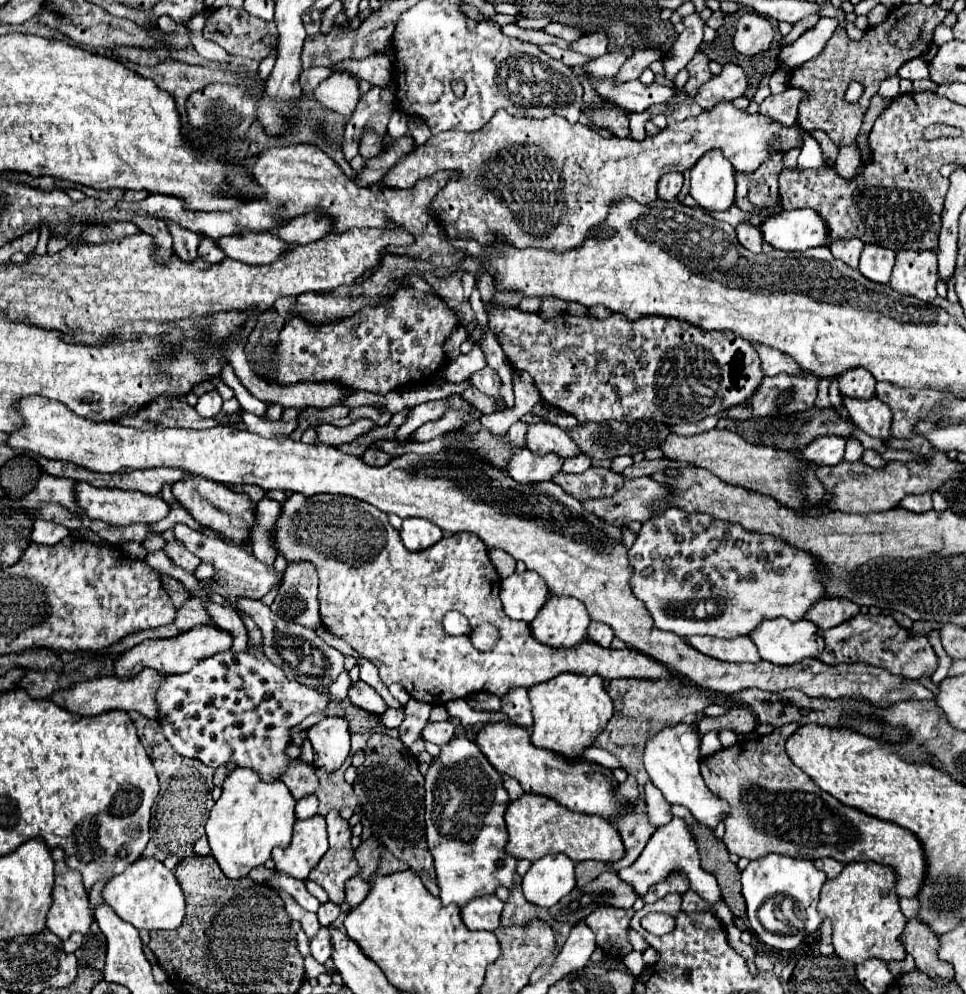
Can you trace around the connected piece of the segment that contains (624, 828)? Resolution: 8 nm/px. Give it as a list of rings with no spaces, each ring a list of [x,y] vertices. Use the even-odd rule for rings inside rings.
[[[643,793],[637,797],[635,811],[631,811],[629,815],[617,821],[617,829],[625,845],[625,857],[607,865],[607,871],[615,871],[615,873],[631,865],[639,857],[643,847],[647,845],[647,839],[651,839],[651,835],[657,831],[657,827],[651,825],[647,819],[647,803],[645,803]]]

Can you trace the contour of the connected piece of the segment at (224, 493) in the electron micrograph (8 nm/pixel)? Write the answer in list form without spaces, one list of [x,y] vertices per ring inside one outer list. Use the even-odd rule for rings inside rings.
[[[185,477],[181,481],[177,481],[173,485],[173,495],[175,499],[191,513],[191,517],[213,529],[215,533],[219,533],[221,537],[229,537],[235,545],[241,545],[241,541],[245,539],[245,535],[251,531],[249,527],[253,525],[253,505],[251,505],[251,499],[243,493],[233,493],[229,487],[217,483],[217,481],[211,481],[211,479],[205,479],[205,477]]]

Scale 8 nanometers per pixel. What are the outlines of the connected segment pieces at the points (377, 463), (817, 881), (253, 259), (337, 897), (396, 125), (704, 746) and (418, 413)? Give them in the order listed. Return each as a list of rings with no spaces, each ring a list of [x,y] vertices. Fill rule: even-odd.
[[[367,449],[365,455],[363,455],[363,461],[367,465],[373,465],[373,467],[383,467],[391,461],[391,455],[385,453],[385,451],[375,451],[375,449]]]
[[[767,855],[763,859],[755,859],[747,865],[747,869],[741,873],[741,883],[743,883],[743,897],[747,903],[747,915],[751,921],[751,929],[757,935],[759,941],[763,941],[765,945],[773,947],[773,949],[783,949],[783,951],[793,951],[795,947],[799,947],[803,943],[803,939],[817,931],[823,917],[817,911],[817,903],[819,903],[819,891],[823,887],[823,883],[827,881],[827,877],[823,875],[823,871],[819,871],[813,861],[807,859],[787,859],[783,855]],[[777,895],[783,897],[791,897],[793,905],[795,905],[795,913],[799,913],[799,921],[803,923],[803,927],[799,927],[799,931],[795,933],[795,929],[791,929],[793,933],[769,933],[757,919],[757,911],[759,907],[767,901],[773,899]]]
[[[247,233],[219,239],[217,245],[227,257],[249,265],[269,265],[289,251],[287,243],[279,241],[273,233]]]
[[[331,809],[327,815],[325,815],[325,821],[327,821],[327,831],[329,831],[329,851],[323,855],[323,859],[319,861],[319,865],[315,867],[315,871],[311,871],[309,879],[319,883],[327,893],[329,893],[329,899],[337,905],[341,905],[345,901],[345,883],[359,875],[361,873],[361,867],[357,865],[355,861],[355,849],[351,847],[351,827],[349,827],[349,821],[345,821],[337,809]]]
[[[394,111],[387,127],[387,133],[393,138],[393,140],[396,140],[407,135],[408,132],[409,128],[406,115],[402,112]]]
[[[711,731],[711,733],[703,735],[703,739],[701,739],[701,757],[703,757],[703,759],[705,759],[707,755],[713,755],[713,753],[719,751],[719,749],[723,749],[723,745],[719,743],[717,731]]]
[[[441,399],[441,401],[427,401],[427,403],[421,403],[413,409],[413,413],[407,417],[407,421],[399,427],[399,431],[395,433],[397,437],[403,437],[411,431],[417,431],[423,423],[429,423],[429,421],[437,421],[445,415],[449,407],[449,401],[447,399]]]

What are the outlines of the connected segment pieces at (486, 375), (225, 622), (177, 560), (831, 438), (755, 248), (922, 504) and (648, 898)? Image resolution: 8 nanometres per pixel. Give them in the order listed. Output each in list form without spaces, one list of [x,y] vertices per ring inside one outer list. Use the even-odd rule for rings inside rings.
[[[489,366],[481,369],[481,371],[477,371],[477,373],[473,373],[469,377],[469,383],[479,389],[479,391],[483,391],[483,393],[487,393],[487,395],[491,395],[491,397],[495,397],[495,399],[501,401],[501,381],[497,373]]]
[[[207,602],[206,605],[207,612],[216,625],[232,635],[232,649],[239,652],[247,651],[248,631],[239,613],[231,606],[223,607],[215,602]]]
[[[171,539],[171,541],[165,541],[165,547],[163,551],[167,553],[167,557],[173,561],[173,565],[181,567],[185,573],[189,575],[195,575],[197,567],[201,565],[199,557],[195,557],[193,553],[189,553],[177,539]]]
[[[825,435],[809,443],[803,453],[809,461],[815,461],[817,465],[837,465],[845,453],[845,439],[835,435]]]
[[[741,223],[737,227],[737,239],[739,243],[749,249],[751,253],[761,253],[761,247],[763,247],[763,237],[759,235],[759,229],[749,225],[749,223]]]
[[[929,493],[907,495],[907,497],[903,497],[903,501],[899,505],[909,509],[909,511],[915,511],[915,513],[925,513],[931,509],[931,495]]]
[[[675,873],[675,875],[669,875],[667,879],[655,883],[655,887],[651,887],[651,891],[647,891],[647,895],[643,897],[645,903],[655,903],[657,899],[661,899],[663,895],[667,893],[685,893],[689,889],[689,879],[685,877],[685,873]]]

